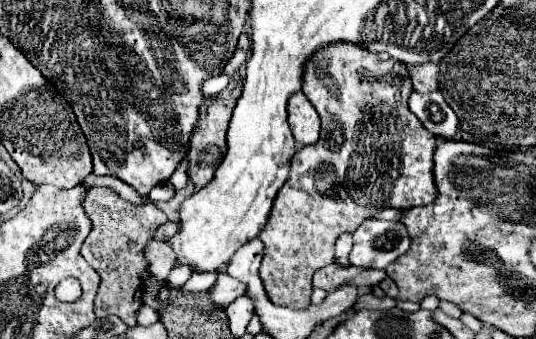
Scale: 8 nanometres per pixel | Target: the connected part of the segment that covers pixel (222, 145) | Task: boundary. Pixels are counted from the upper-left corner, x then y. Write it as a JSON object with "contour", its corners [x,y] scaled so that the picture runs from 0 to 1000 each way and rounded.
{"contour":[[[435,224],[431,242],[424,248],[424,260],[394,289],[382,289],[379,295],[379,324],[371,336],[371,360],[364,372],[364,395],[356,401],[356,425],[353,425],[353,531],[368,549],[368,555],[379,555],[401,513],[405,490],[412,484],[416,472],[416,454],[424,442],[424,413],[420,413],[420,395],[424,395],[424,366],[431,354],[431,336],[435,336],[435,319],[442,307],[442,289],[450,283],[450,260],[453,260],[453,242],[446,224]]]}

